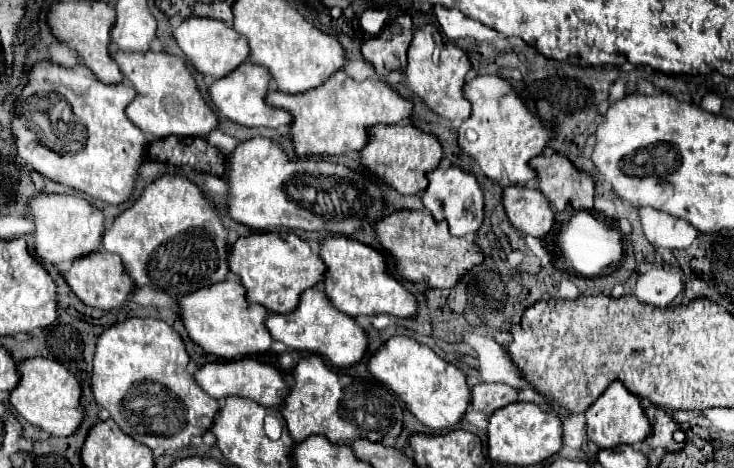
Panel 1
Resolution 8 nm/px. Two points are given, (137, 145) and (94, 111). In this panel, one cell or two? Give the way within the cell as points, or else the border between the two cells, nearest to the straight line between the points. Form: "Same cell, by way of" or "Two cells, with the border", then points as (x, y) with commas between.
Same cell, by way of (137, 143)

